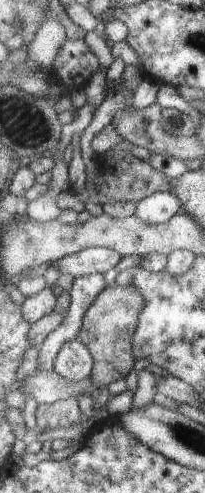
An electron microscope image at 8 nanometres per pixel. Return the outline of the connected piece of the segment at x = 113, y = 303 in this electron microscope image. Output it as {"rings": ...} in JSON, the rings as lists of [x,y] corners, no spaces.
{"rings":[[[111,284],[99,294],[95,303],[85,312],[78,339],[89,347],[89,351],[92,351],[95,365],[89,379],[96,390],[125,379],[133,371],[137,358],[132,339],[139,327],[139,319],[141,319],[141,311],[145,309],[145,303],[147,303],[145,296],[137,287],[131,284],[120,287]]]}

